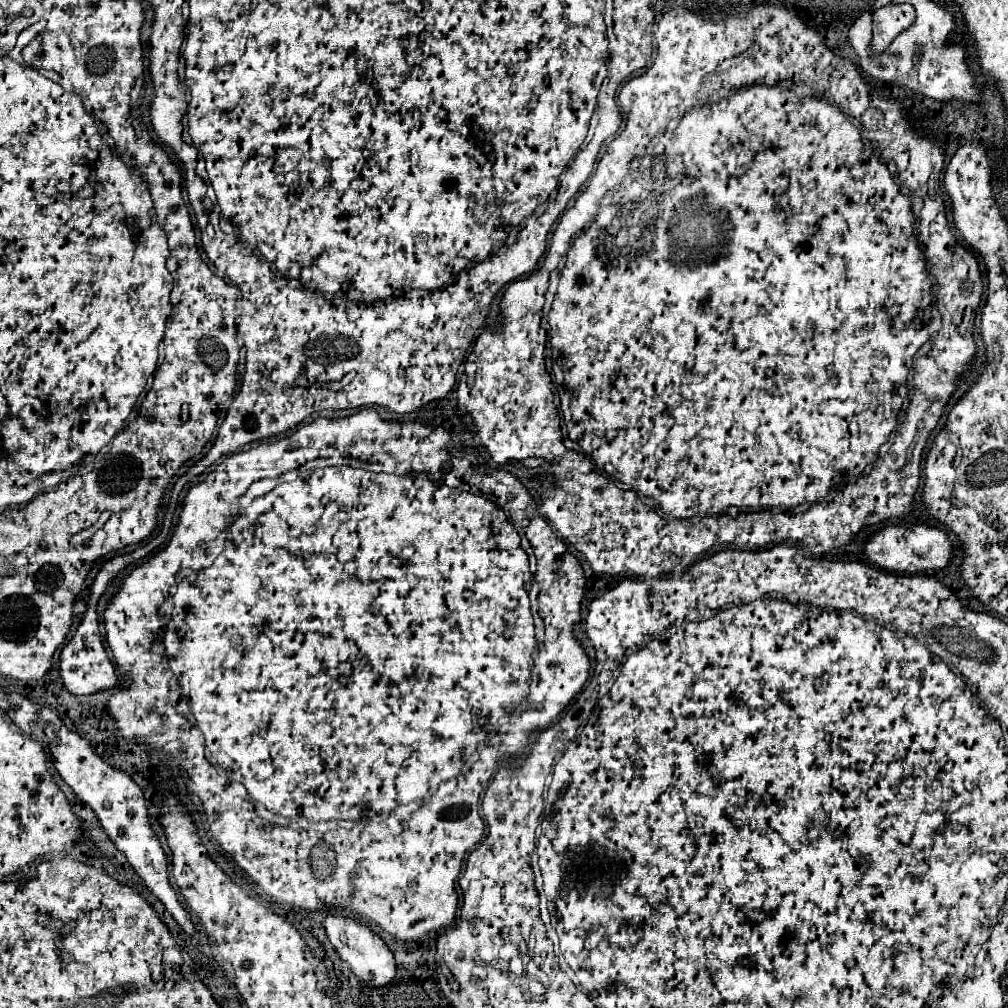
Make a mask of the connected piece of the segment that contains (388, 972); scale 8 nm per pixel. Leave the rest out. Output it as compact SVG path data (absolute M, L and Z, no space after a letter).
M329 915L325 919L325 931L329 941L333 943L333 947L337 949L337 953L341 955L343 961L349 963L351 971L365 983L369 983L371 987L385 987L393 981L395 977L395 959L393 953L389 951L389 947L385 945L385 941L373 933L365 923L353 921L353 919L345 919L345 917L333 917Z

